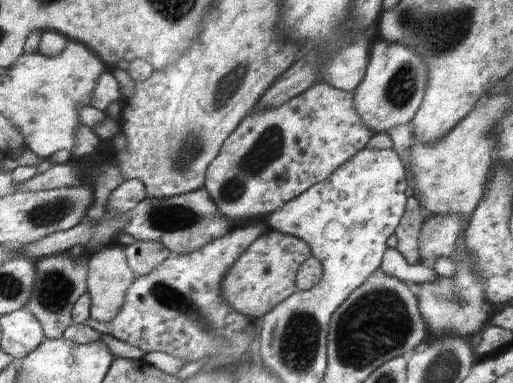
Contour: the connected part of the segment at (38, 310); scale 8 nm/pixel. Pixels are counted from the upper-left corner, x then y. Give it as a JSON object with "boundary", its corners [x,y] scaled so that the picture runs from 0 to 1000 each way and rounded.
{"boundary":[[[166,653],[154,671],[138,671],[135,661],[115,661],[97,671],[80,671],[66,681],[68,728],[60,749],[60,770],[47,804],[78,843],[86,877],[117,885],[123,864],[138,849],[138,812],[144,794],[170,760],[172,674],[175,655]]]}

